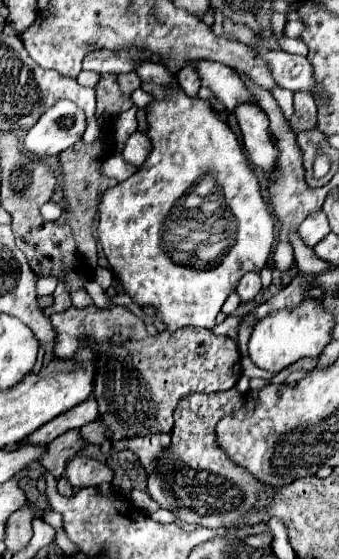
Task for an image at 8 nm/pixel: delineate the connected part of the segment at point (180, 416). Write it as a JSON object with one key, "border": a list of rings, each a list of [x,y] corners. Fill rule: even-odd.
{"border":[[[232,387],[232,389],[222,391],[222,393],[188,395],[178,403],[178,407],[174,411],[174,437],[172,437],[172,443],[166,449],[160,451],[156,469],[154,469],[154,473],[146,475],[146,483],[148,483],[150,497],[156,503],[160,503],[162,509],[174,511],[178,515],[178,519],[188,523],[188,525],[202,525],[202,527],[218,529],[222,525],[238,523],[240,515],[246,513],[254,505],[256,493],[264,489],[262,483],[256,483],[252,479],[252,475],[248,475],[248,471],[238,467],[224,453],[224,449],[218,445],[218,439],[216,439],[218,421],[226,415],[234,415],[242,405],[244,405],[242,395],[238,393],[236,387]]]}

